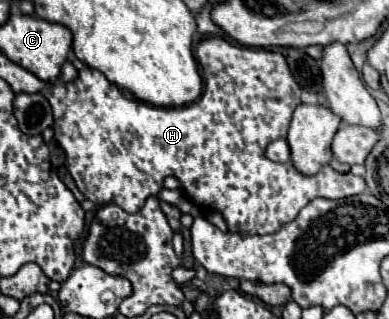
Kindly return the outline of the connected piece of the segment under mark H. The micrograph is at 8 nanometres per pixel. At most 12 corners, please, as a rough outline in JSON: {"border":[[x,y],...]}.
{"border":[[211,36],[183,108],[89,66],[53,82],[87,200],[139,212],[175,176],[229,232],[365,192],[265,156],[301,104],[281,52]]}

